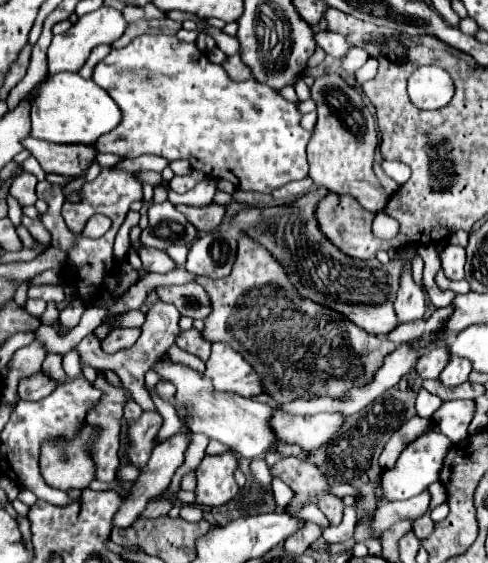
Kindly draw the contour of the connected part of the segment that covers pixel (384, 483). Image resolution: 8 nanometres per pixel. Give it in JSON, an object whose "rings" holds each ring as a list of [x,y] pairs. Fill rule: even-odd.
{"rings":[[[431,431],[431,433],[425,433],[419,439],[415,439],[409,447],[403,449],[403,453],[397,459],[395,467],[381,473],[381,491],[383,491],[383,497],[387,501],[403,501],[403,499],[419,495],[431,483],[439,481],[441,463],[443,463],[443,459],[445,459],[445,455],[447,455],[447,451],[449,451],[451,445],[453,443],[445,435],[441,435],[439,431]]]}

